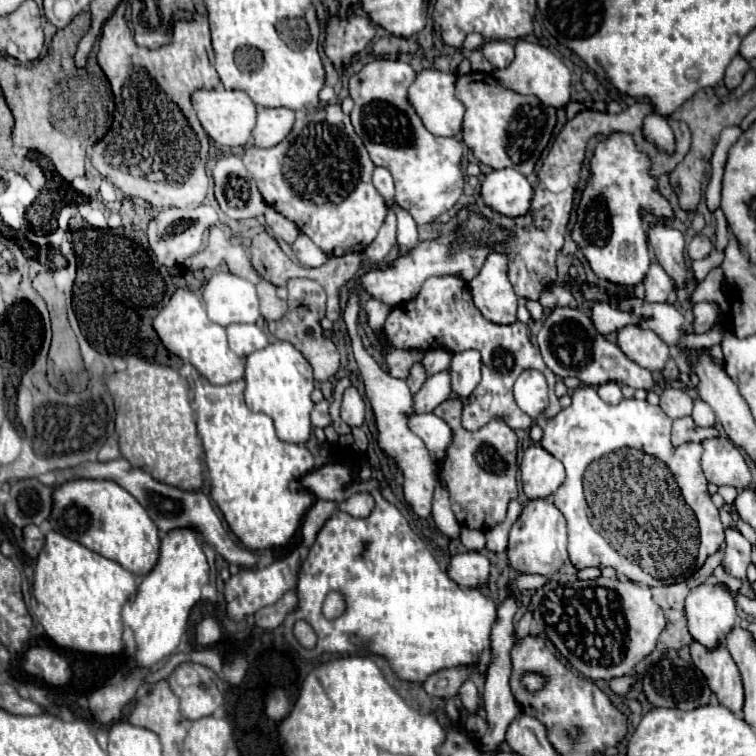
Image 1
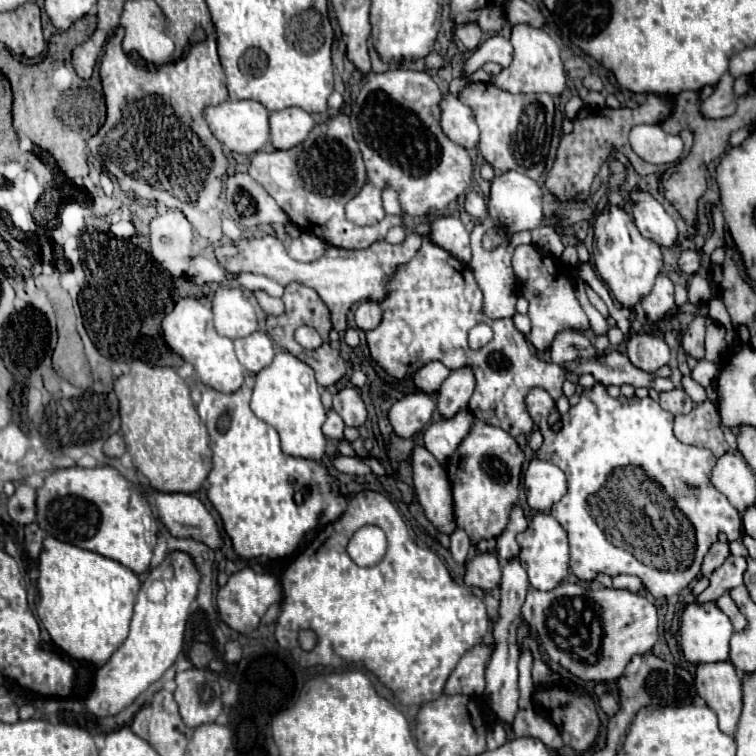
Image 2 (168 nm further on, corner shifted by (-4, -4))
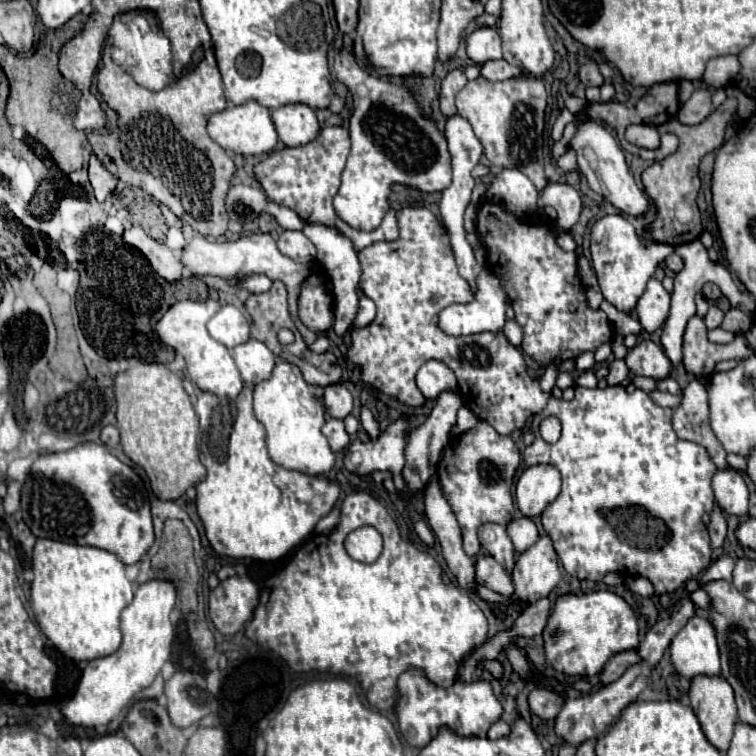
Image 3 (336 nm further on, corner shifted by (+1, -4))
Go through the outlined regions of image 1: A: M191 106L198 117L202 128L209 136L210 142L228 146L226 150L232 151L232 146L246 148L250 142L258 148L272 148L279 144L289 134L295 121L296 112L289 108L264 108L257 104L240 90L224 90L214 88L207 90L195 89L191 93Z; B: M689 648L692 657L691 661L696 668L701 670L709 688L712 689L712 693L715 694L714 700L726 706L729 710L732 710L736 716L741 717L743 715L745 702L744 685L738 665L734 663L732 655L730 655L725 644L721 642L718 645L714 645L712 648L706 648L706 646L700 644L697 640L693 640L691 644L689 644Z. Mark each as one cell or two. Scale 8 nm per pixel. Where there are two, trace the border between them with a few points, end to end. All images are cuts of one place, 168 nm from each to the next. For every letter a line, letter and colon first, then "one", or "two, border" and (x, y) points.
A: two, border (257, 107), (255, 123), (251, 130), (251, 142)
B: one

